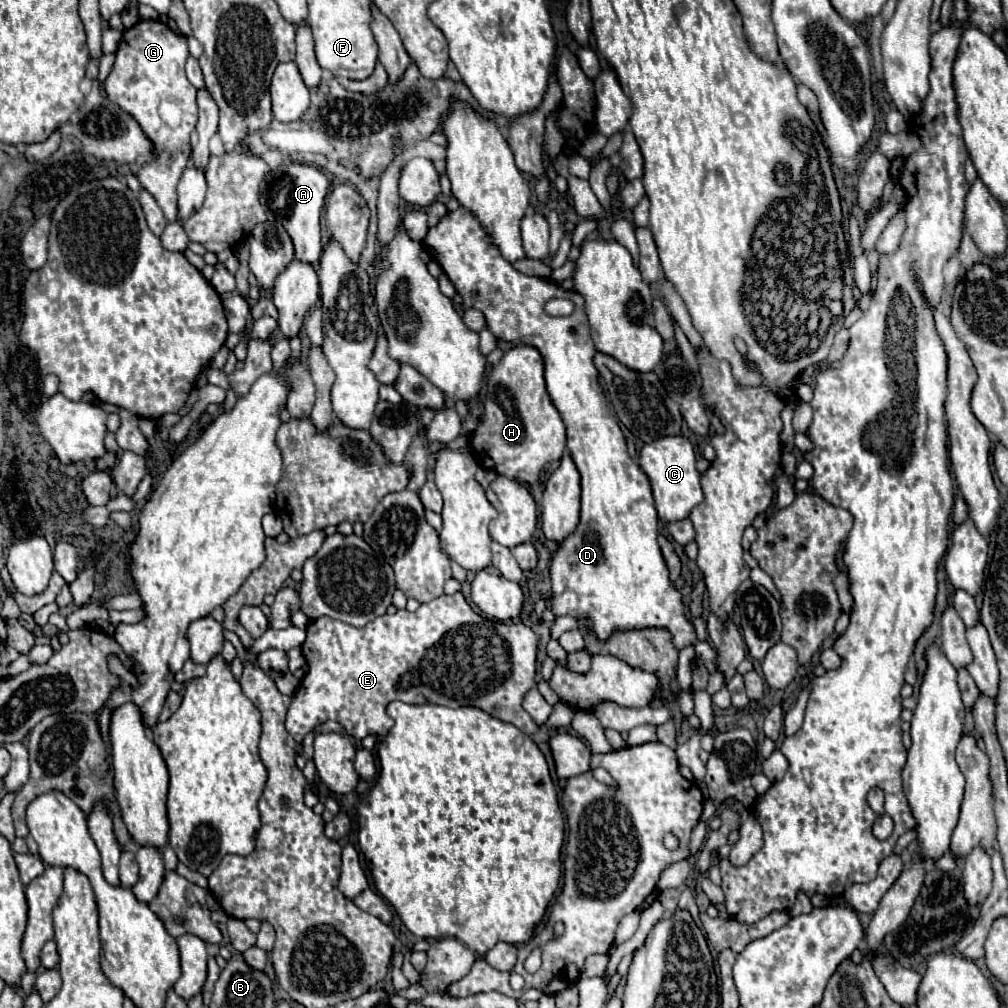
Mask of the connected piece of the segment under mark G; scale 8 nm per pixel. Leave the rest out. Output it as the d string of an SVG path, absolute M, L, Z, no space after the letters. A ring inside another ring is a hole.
M144 19L122 33L122 41L116 51L116 63L104 81L108 99L132 113L132 117L140 121L144 133L158 147L154 161L138 171L138 179L142 187L156 199L168 223L178 219L176 185L190 159L186 153L182 153L182 149L190 147L190 133L198 121L196 87L186 79L184 73L186 57L188 43L184 35L172 33L168 25L160 21Z

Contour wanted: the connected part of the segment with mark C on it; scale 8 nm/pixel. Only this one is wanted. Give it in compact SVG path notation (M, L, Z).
M664 435L654 439L654 443L646 443L640 449L640 467L648 475L652 483L652 493L658 509L658 517L664 521L678 521L690 515L692 507L696 507L704 495L700 489L700 473L696 471L696 455L688 437L682 435Z

